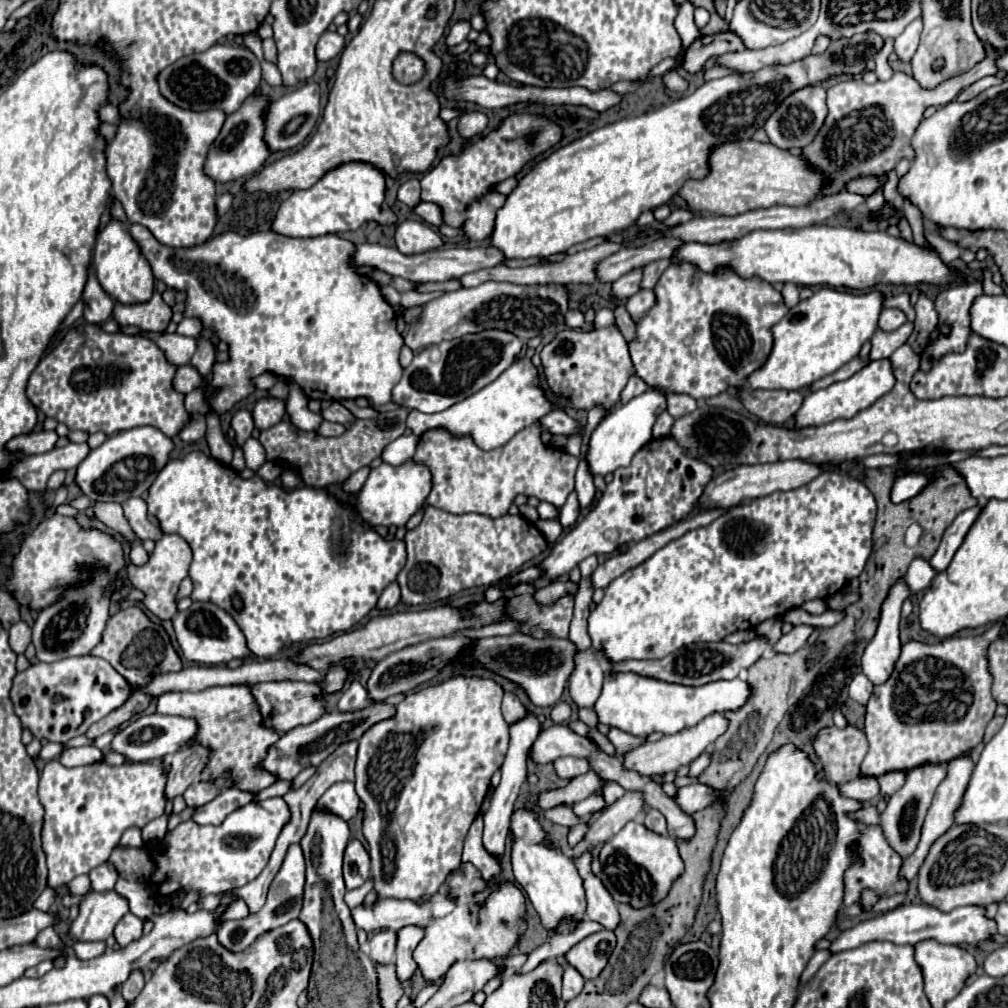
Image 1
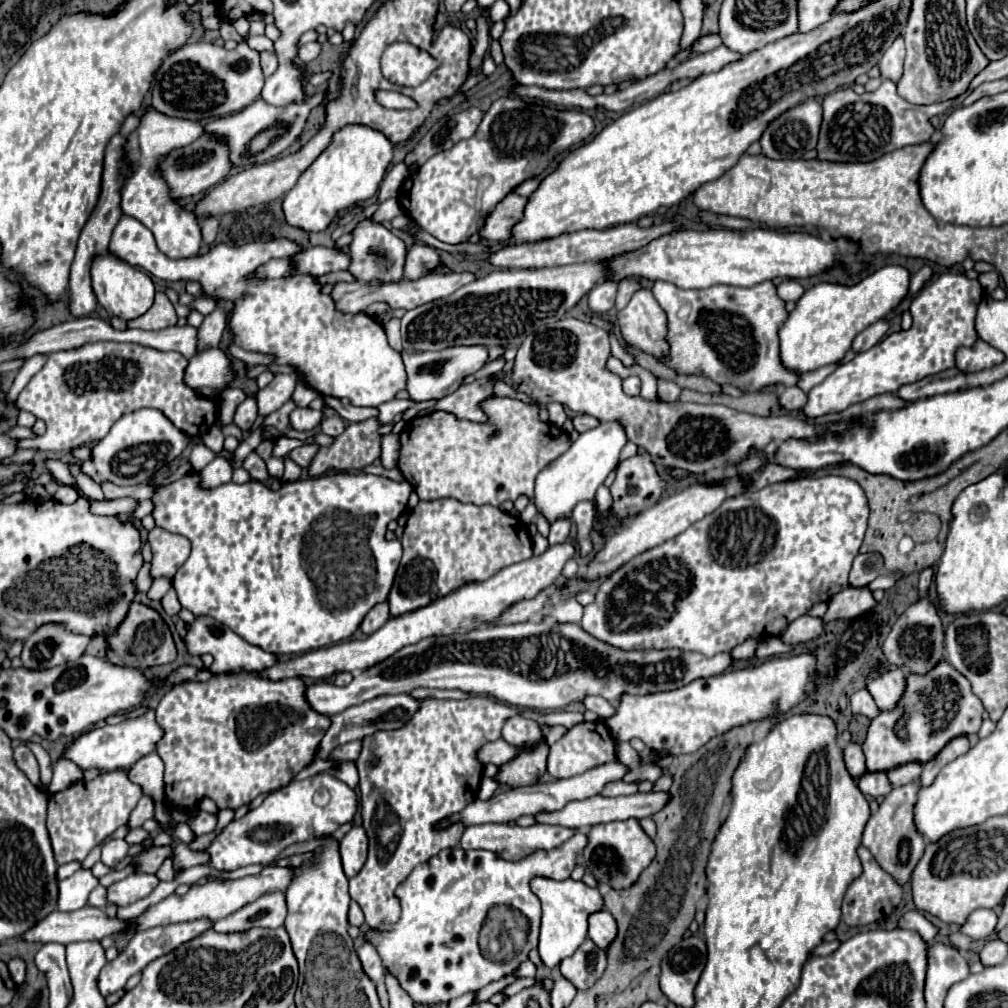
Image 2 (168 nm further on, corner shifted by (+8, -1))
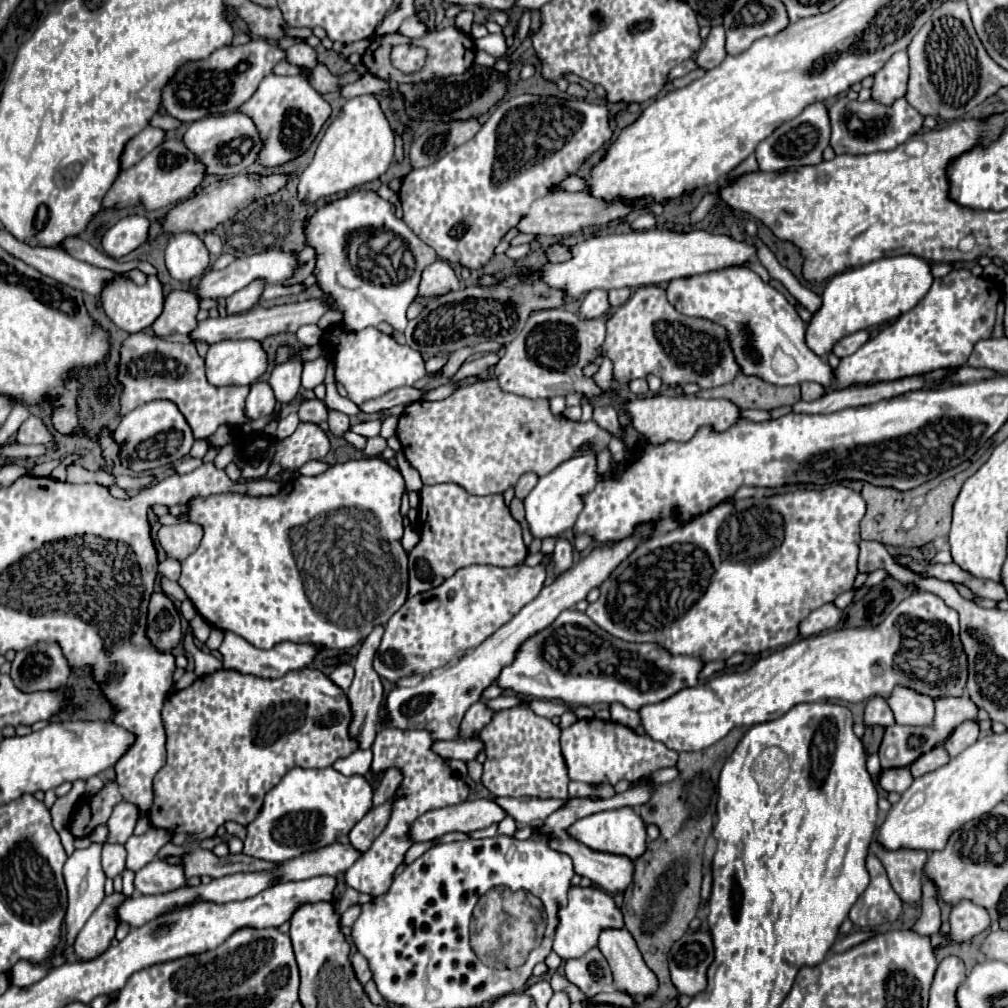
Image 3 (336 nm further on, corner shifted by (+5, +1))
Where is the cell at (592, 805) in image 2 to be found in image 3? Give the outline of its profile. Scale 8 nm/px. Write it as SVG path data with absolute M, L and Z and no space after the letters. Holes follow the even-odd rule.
M495 797L493 799L509 817L515 819L517 827L523 825L533 825L535 821L545 821L555 809L559 809L559 805L563 805L563 801L559 799L547 799L547 801L539 801L535 797Z

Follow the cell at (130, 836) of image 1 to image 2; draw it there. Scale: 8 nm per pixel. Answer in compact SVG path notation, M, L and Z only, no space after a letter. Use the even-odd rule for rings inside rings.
M112 839L102 845L102 863L108 865L110 869L116 869L126 857L128 857L130 845L126 839Z

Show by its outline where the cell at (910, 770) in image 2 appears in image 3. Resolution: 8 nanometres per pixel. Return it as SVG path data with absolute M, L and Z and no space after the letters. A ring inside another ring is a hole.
M937 745L937 747L933 747L931 751L923 753L909 769L911 769L913 777L921 777L921 775L925 775L925 773L929 773L929 771L935 771L935 769L943 767L945 763L949 763L949 759L951 759L951 757L949 757L947 749L945 749L943 745Z

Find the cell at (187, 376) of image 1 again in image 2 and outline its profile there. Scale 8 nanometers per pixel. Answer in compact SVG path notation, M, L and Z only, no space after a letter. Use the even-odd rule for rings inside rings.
M208 349L196 353L184 371L184 383L192 389L218 389L222 391L226 383L232 379L230 359L222 349Z

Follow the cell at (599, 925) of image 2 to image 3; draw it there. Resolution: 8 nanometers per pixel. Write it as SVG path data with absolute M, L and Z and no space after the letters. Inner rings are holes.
M607 929L599 937L599 949L611 965L613 987L633 997L651 997L659 983L657 975L645 965L635 939L627 929Z

